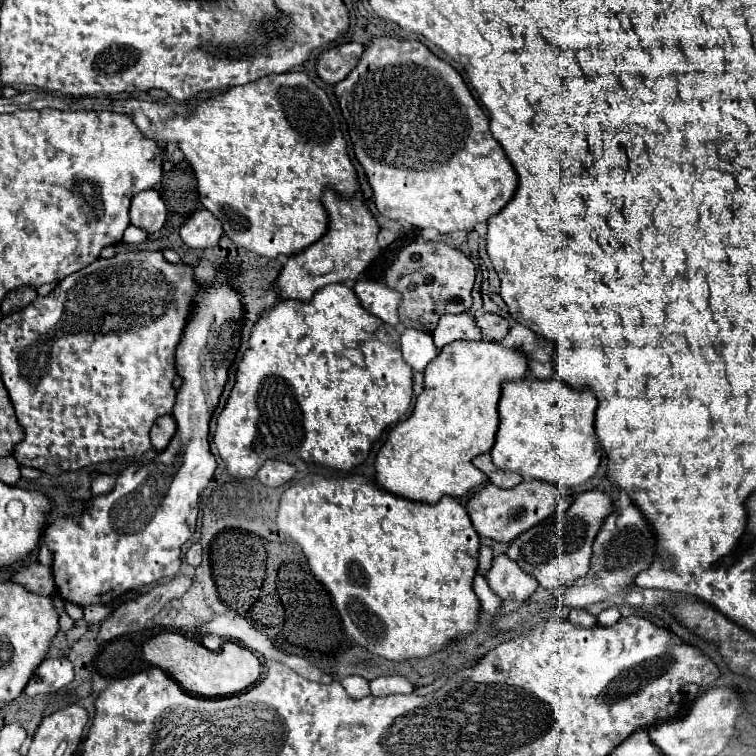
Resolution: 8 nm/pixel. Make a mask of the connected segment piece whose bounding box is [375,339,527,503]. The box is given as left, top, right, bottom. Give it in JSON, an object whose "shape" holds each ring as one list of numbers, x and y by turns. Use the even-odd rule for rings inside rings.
{"shape":[[455,341,439,351,435,361,427,365,425,371,425,389,417,397,413,413,397,423,381,447,375,459,375,483,391,495,419,501,419,503,437,503,441,497,463,497,473,487,483,485,487,475,481,473,471,459,475,455,491,451,495,443,495,433,499,425,497,403,501,395,501,383,525,377,527,361,517,349,507,349,501,343,491,341]]}

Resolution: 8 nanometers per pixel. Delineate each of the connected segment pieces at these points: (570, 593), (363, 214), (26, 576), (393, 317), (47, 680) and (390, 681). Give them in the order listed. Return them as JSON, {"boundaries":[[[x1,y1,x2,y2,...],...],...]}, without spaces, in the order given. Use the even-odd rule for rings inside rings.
{"boundaries":[[[629,505,625,509,611,513,603,521,603,525,601,525,601,529,593,541,593,555,591,555,589,573,585,577,581,577,579,581,575,581,567,589,563,603,567,607,587,607,587,605,605,601,607,595,621,593,623,587,633,583,633,579,639,571,643,571,651,565,653,543,655,543,655,539,653,539,651,527,647,525,643,513,635,505]],[[327,189,323,195,323,205,329,213,329,229,325,237,321,237,317,243,313,243,311,247,287,259,287,263,283,265,277,277,279,299,309,301,315,291,319,291,329,283,353,285,357,277,369,267,369,263,381,251,377,245,379,225,363,201,359,201,357,197,353,197,351,201,345,201,335,191]],[[37,561,27,563,19,571,15,571,13,581,23,585,27,591,33,591,33,593,39,593,39,595,51,595,53,589,55,589,51,567,45,567]],[[357,281,353,291,359,297,365,311,379,317,391,327,399,323,397,307,401,303,401,295,397,291,393,291,381,281]],[[47,657,31,675,31,681,25,685,23,693,29,697,41,693,55,693,61,687,73,681,73,665,67,657]],[[385,675,371,681,371,695,385,697,385,695,397,695,397,693,411,693,415,687,401,675]]]}

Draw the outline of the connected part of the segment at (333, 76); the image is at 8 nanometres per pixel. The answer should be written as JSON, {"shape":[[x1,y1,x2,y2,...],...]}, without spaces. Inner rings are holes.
{"shape":[[349,41,343,45,331,47,329,51,323,51,315,61,317,77,327,85,339,83,357,65,361,53,363,53,363,45,355,43,355,41]]}

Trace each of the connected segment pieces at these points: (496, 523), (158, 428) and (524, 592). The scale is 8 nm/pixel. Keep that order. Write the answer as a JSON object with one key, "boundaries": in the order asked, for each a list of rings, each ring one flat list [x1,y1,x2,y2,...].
{"boundaries":[[[521,481,519,485,511,489,499,489,493,485,485,485,481,491,477,491,469,503,467,503,467,513,473,521,473,527,481,537,489,537,493,541,501,543,511,543,515,537,521,533,529,531,537,523,545,521,557,507,559,501,559,489,557,485,551,485,547,481]],[[171,415,159,417,159,421,155,421,155,425,151,427,151,443,153,443,153,447,157,451,163,451,167,447,167,443,171,441,175,429,177,429,177,425,175,425,175,419]],[[505,553,493,557,493,567,489,569,485,579,501,599,517,599,517,601,527,601,539,585,535,577,527,575]]]}

